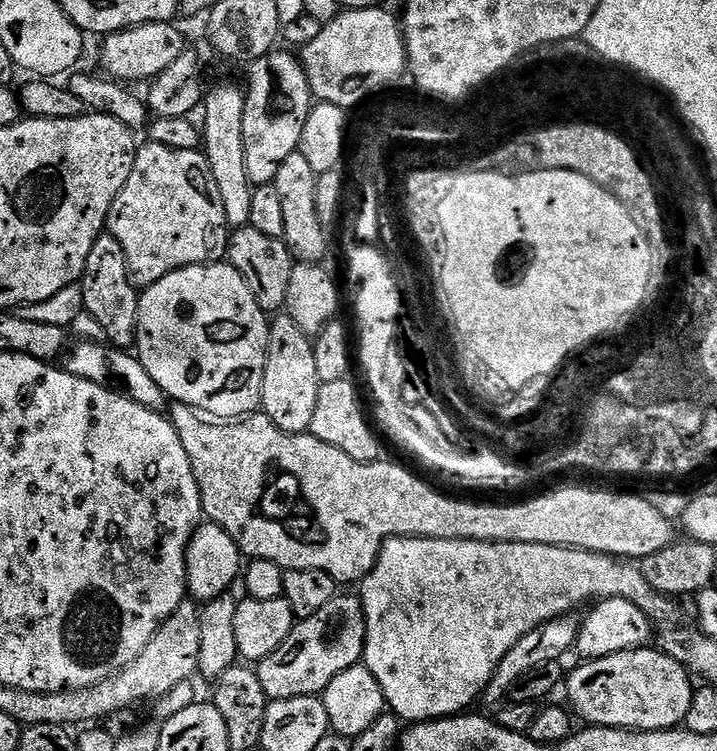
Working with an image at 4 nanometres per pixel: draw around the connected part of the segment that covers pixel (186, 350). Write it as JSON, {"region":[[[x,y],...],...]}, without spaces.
{"region":[[[216,263],[186,264],[182,268],[175,268],[173,272],[167,272],[165,276],[159,276],[139,293],[134,348],[138,353],[143,369],[150,375],[150,378],[154,379],[154,382],[157,382],[160,389],[164,391],[165,397],[197,410],[209,408],[212,412],[224,412],[229,408],[230,411],[236,412],[239,408],[245,408],[245,413],[251,414],[257,411],[262,400],[262,381],[264,379],[264,367],[266,366],[266,354],[268,353],[270,320],[269,317],[264,317],[267,316],[265,309],[261,308],[256,300],[252,287],[248,285],[248,279],[232,263]]]}

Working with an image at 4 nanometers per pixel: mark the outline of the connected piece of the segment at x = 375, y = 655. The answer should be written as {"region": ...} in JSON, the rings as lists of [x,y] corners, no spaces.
{"region":[[[397,536],[395,540],[388,540],[376,565],[362,581],[362,599],[364,613],[368,619],[368,637],[364,647],[363,665],[371,670],[374,678],[384,687],[384,698],[389,709],[392,708],[407,722],[423,722],[433,718],[447,718],[453,714],[460,714],[476,695],[478,697],[490,684],[510,648],[524,635],[547,623],[544,616],[552,618],[552,612],[559,612],[562,618],[567,617],[568,604],[575,604],[580,596],[588,596],[592,588],[596,588],[596,560],[592,556],[580,556],[580,552],[560,552],[555,544],[527,544],[518,541],[486,541],[477,540],[422,540],[414,536]]]}

